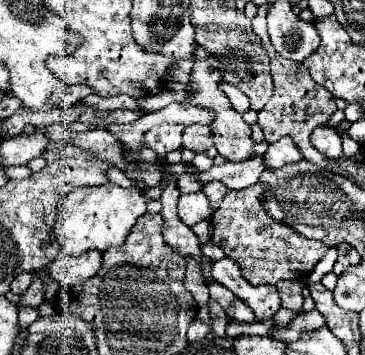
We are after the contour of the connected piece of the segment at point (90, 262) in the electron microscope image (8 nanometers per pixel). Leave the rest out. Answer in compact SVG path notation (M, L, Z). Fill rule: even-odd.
M59 252L55 262L49 268L49 274L61 286L75 286L89 278L93 278L101 268L101 254L99 252L85 252L83 256L69 256Z

